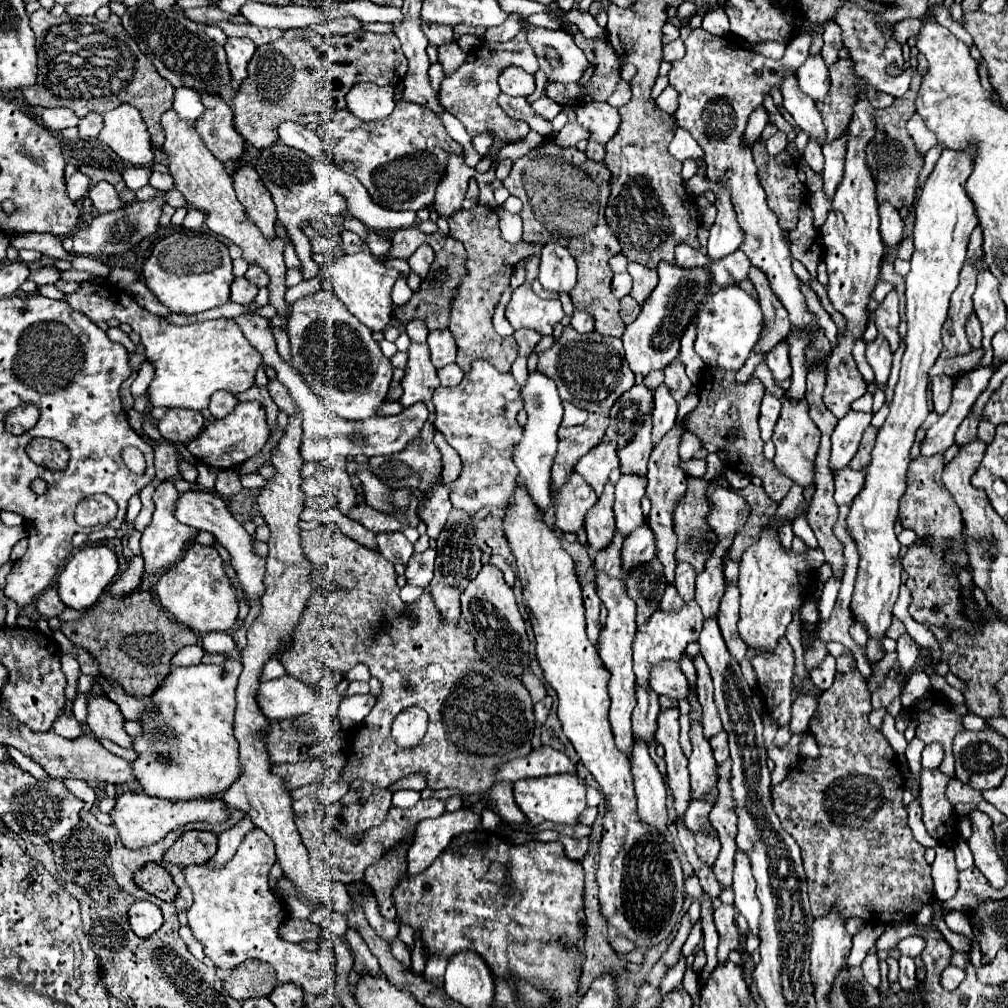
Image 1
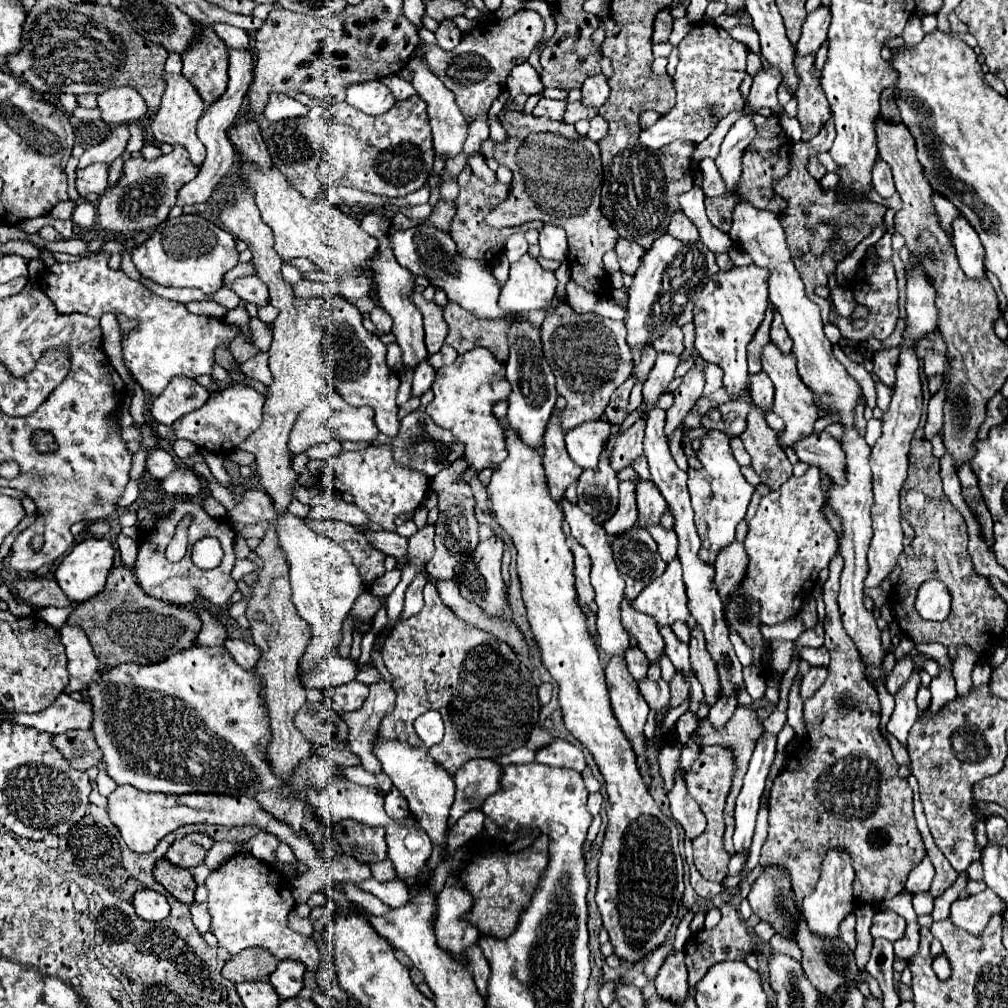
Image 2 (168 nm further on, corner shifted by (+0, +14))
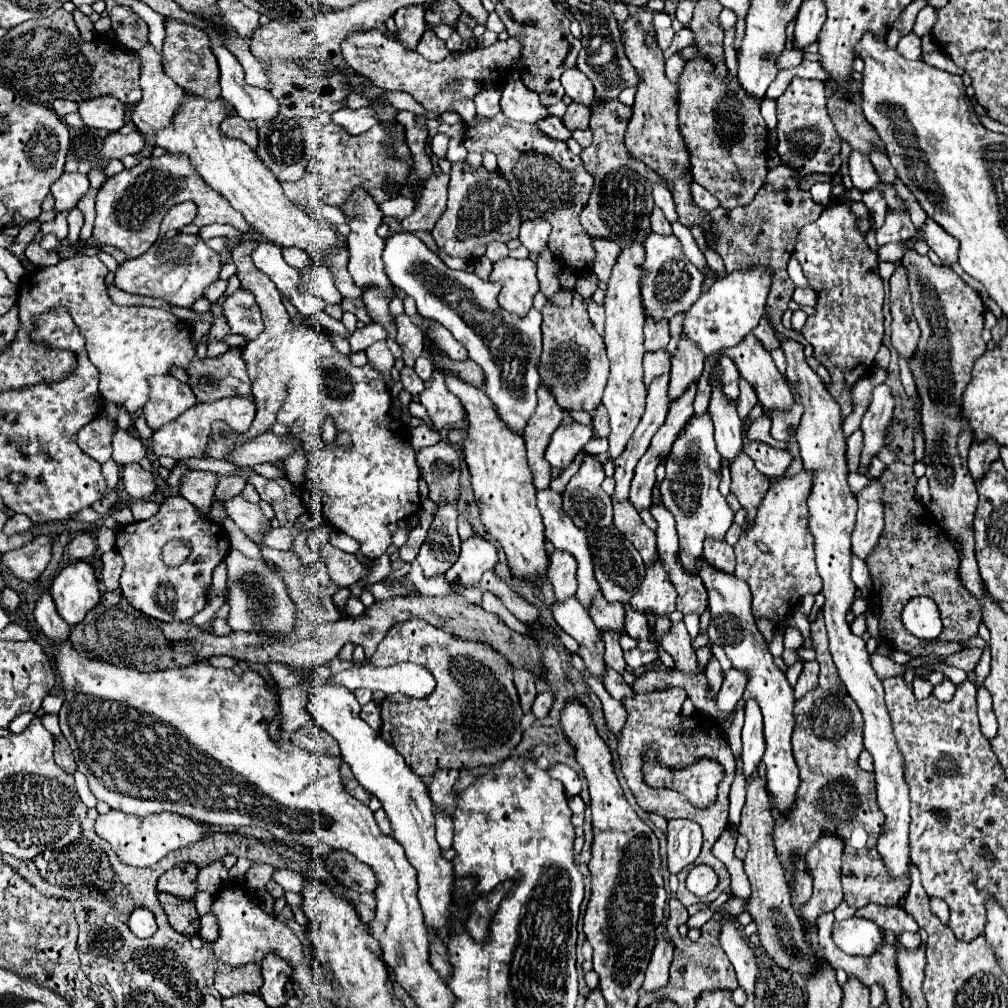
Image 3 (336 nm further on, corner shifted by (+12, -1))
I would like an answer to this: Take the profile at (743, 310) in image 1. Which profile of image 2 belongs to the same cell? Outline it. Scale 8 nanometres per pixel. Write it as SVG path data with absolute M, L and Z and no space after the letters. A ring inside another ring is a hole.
M748 264L748 266L734 266L728 272L718 272L716 276L712 276L712 280L708 280L708 284L704 286L704 290L700 292L698 300L694 302L694 326L696 326L696 350L700 352L700 356L708 362L714 362L716 366L722 368L724 372L724 388L730 394L730 398L738 398L742 392L748 390L748 370L746 370L746 346L752 340L756 328L760 326L760 322L764 320L764 312L768 308L768 270L760 268L756 264Z

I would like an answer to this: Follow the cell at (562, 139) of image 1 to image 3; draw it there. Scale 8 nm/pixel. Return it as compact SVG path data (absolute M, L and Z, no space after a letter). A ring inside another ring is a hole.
M570 103L568 111L562 117L566 129L570 129L570 131L588 129L588 119L590 119L590 107L584 107L578 103Z

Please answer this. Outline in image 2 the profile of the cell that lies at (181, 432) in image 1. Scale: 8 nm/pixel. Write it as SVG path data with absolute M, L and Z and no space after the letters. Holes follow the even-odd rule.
M176 376L166 390L152 402L152 416L160 424L174 424L180 416L204 406L210 392L194 378Z

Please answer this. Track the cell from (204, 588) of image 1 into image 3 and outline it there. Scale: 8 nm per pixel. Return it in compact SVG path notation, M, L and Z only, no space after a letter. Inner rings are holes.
M168 497L148 521L124 525L116 533L116 547L126 563L120 575L120 591L128 603L158 621L186 621L204 609L204 591L210 587L214 567L228 555L230 541L222 525L200 519L196 507L184 497ZM172 539L186 539L192 547L188 559L178 567L162 561L162 547Z

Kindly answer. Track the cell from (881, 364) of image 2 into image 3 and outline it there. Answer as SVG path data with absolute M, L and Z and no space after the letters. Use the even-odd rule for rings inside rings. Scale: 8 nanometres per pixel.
M886 383L874 387L872 401L862 417L864 449L860 459L860 473L864 473L864 469L870 465L870 459L880 453L886 435L886 425L892 419L892 411L894 411L894 397L890 393L890 387Z

